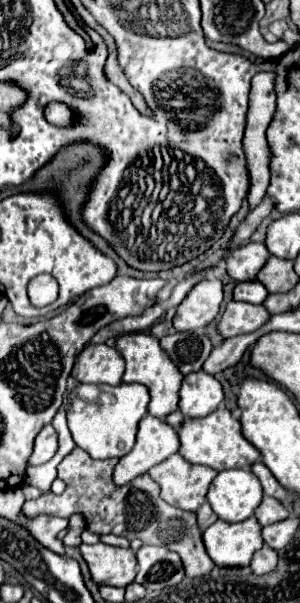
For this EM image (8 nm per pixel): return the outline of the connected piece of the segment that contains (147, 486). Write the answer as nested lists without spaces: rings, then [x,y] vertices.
[[[74,448],[58,466],[58,478],[66,482],[66,490],[56,496],[52,492],[24,502],[24,516],[34,518],[38,514],[70,518],[72,514],[80,514],[86,520],[86,528],[98,536],[102,534],[116,534],[128,540],[140,538],[144,544],[166,544],[170,550],[178,552],[188,578],[198,578],[208,574],[214,568],[212,558],[206,554],[202,544],[202,534],[196,526],[196,514],[174,508],[160,498],[158,484],[148,476],[142,474],[128,482],[126,486],[116,486],[112,482],[114,460],[92,460],[82,448]]]

